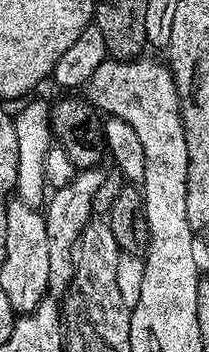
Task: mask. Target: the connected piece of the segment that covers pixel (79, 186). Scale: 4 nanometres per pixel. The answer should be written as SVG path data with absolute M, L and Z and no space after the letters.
M101 165L90 166L87 170L79 169L74 179L64 184L64 188L53 191L45 203L44 217L48 228L48 284L51 295L65 295L70 287L74 275L74 250L78 246L78 237L92 221L93 197L99 191L100 184L103 184L106 173Z

